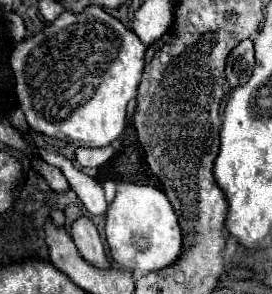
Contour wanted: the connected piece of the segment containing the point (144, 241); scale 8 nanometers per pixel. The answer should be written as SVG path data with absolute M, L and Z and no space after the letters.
M120 183L116 197L106 211L106 239L112 259L126 271L138 271L146 275L170 265L182 249L182 233L178 217L168 197L152 185Z

